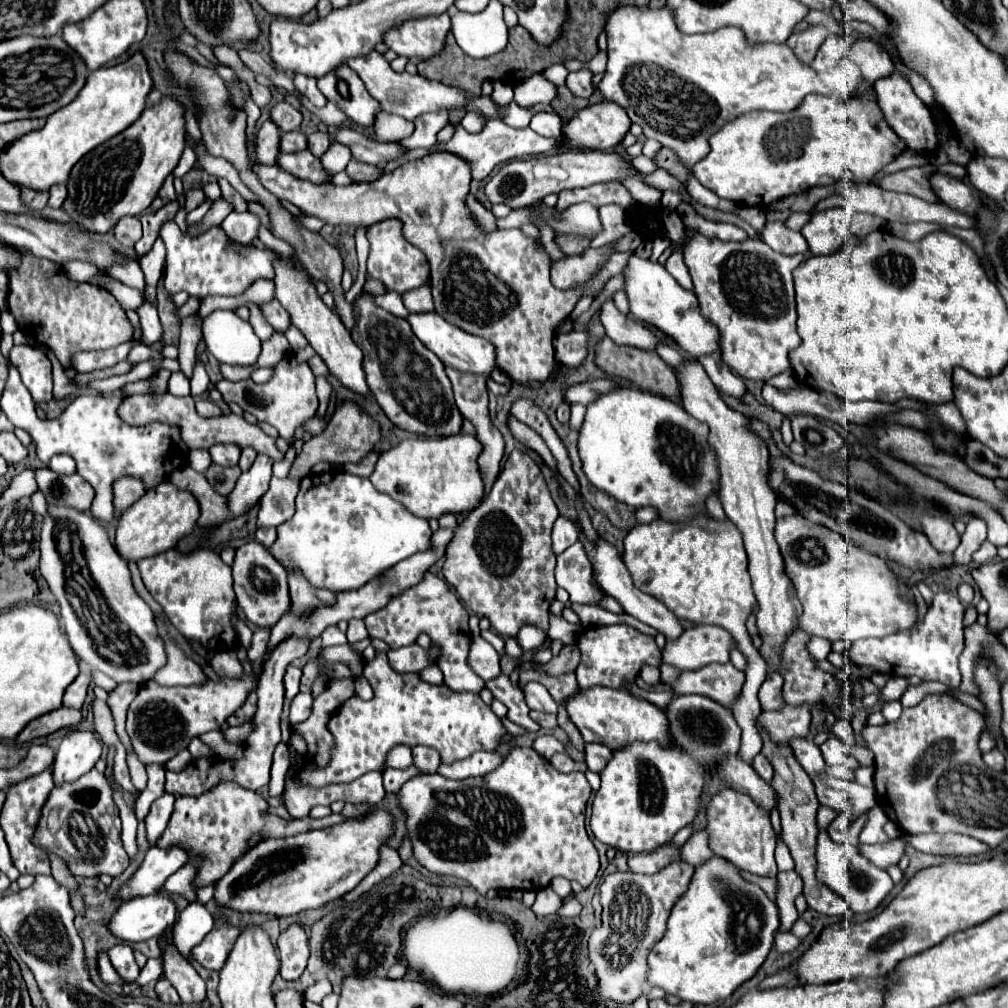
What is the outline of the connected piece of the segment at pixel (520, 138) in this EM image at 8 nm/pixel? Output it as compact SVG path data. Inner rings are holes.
M487 123L487 125L483 127L483 131L477 133L477 135L471 135L471 133L467 133L461 125L457 125L457 127L455 127L455 135L453 135L453 139L451 139L449 143L445 143L445 145L437 143L435 147L423 149L423 151L409 151L409 153L403 155L401 159L387 163L382 170L383 174L390 173L397 169L397 167L409 163L409 161L417 161L417 159L421 159L421 157L425 157L425 155L429 155L429 153L435 153L435 151L451 151L453 155L457 155L457 157L461 157L461 159L467 159L467 163L469 163L469 167L471 167L473 179L481 181L481 179L485 179L485 177L487 177L499 163L503 163L503 161L517 159L517 157L531 157L531 155L547 155L547 153L553 151L553 147L559 147L562 142L561 136L557 137L557 139L549 139L549 137L541 137L541 135L533 133L531 129L517 129L517 127L509 127L509 125L505 125L505 123L491 123L491 125L495 125L495 127L493 127L495 131L489 133L489 123Z

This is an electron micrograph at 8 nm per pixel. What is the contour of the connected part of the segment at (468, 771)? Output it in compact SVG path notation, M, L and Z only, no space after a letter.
M479 751L459 763L451 763L451 765L441 763L437 773L447 779L467 779L467 777L491 773L495 767L501 765L501 761L503 761L503 757L497 751Z

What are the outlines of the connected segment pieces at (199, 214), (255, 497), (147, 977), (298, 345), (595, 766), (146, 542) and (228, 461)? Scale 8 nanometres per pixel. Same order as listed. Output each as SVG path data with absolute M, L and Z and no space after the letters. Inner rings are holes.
M205 201L203 205L199 205L199 207L193 209L191 213L187 213L187 225L197 225L197 223L201 223L201 219L203 219L203 215L207 213L209 207L211 207L211 201Z
M257 455L253 467L247 473L241 473L233 493L227 497L229 507L235 515L245 515L251 507L255 507L265 495L269 487L269 473L273 467L273 459L269 461L267 455Z
M162 956L158 958L149 958L145 966L141 969L136 983L140 986L157 981L160 975L163 974L163 959Z
M289 325L289 331L285 331L283 335L287 337L287 341L289 341L289 345L293 347L293 351L307 347L307 339L305 339L305 335L303 335L295 325Z
M589 743L585 745L585 761L589 765L591 771L595 773L601 773L601 769L607 765L607 761L611 759L611 749L605 747L605 745L599 745L599 743Z
M169 481L159 483L157 487L151 487L137 503L133 503L119 519L117 535L115 535L117 553L125 561L137 563L139 559L175 549L183 537L195 531L197 519L199 519L199 503L191 491L177 489Z
M221 443L221 445L213 445L209 449L209 453L213 457L213 463L223 465L223 467L233 467L239 461L241 449L237 445L233 445L233 443Z

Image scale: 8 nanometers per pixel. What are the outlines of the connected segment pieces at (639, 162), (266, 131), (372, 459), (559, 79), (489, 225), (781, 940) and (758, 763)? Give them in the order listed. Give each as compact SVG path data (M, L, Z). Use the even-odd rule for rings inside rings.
M639 155L639 157L631 159L631 163L633 163L633 167L635 167L639 173L645 173L645 175L655 171L655 163L653 163L649 157L645 157L645 155Z
M267 119L261 129L257 131L257 141L255 141L255 151L257 159L263 165L275 165L277 163L277 153L279 153L279 129Z
M369 453L361 463L351 463L351 465L347 463L347 465L343 465L343 471L359 475L359 477L369 477L373 467L375 467L375 463L377 463L377 457L379 457L377 453Z
M554 64L545 70L543 75L556 86L564 86L568 73L568 70L565 69L563 64Z
M471 195L467 197L467 203L469 203L469 207L471 207L475 219L479 221L479 225L485 227L487 231L493 231L493 229L495 229L495 217L493 217L493 213L487 211L487 209L485 209L475 197L471 197Z
M779 933L775 937L775 947L779 953L791 953L799 947L799 943L801 943L801 939L797 939L793 933Z
M757 755L753 761L751 761L751 767L755 769L755 773L761 777L761 779L765 779L767 783L771 781L771 777L773 777L773 767L771 767L771 763L765 759L765 755Z

